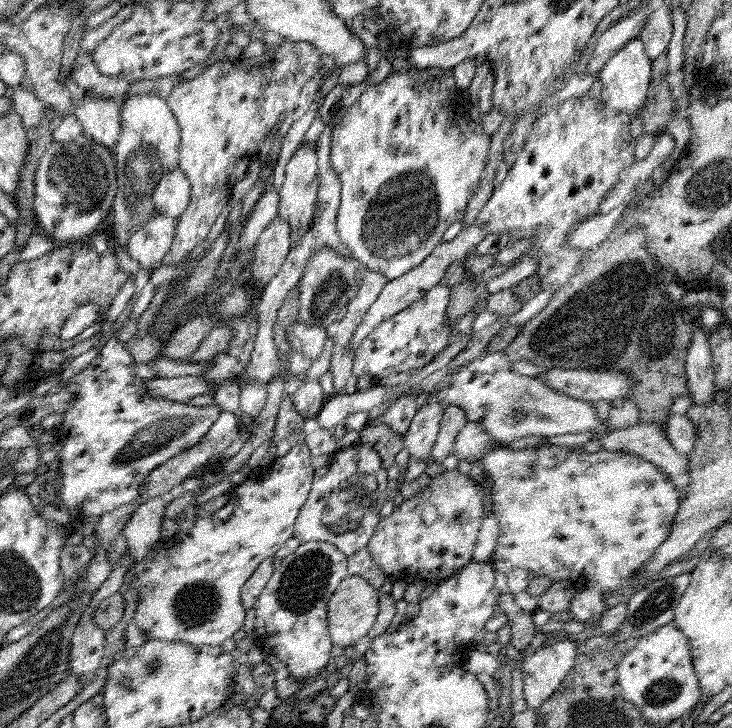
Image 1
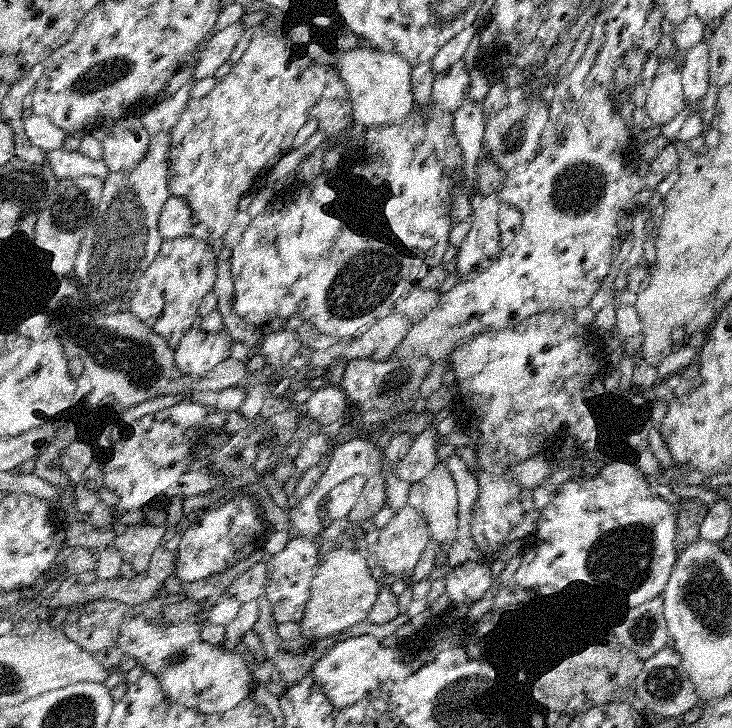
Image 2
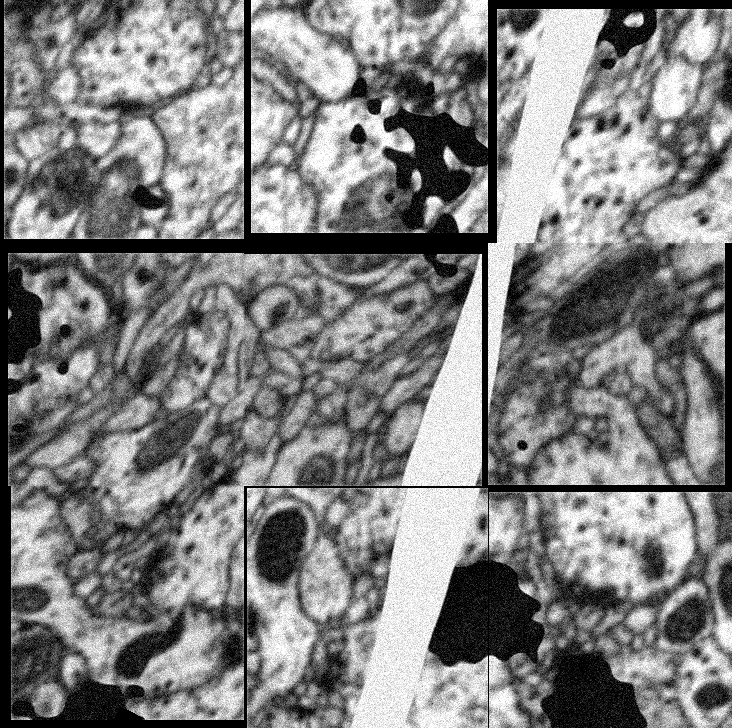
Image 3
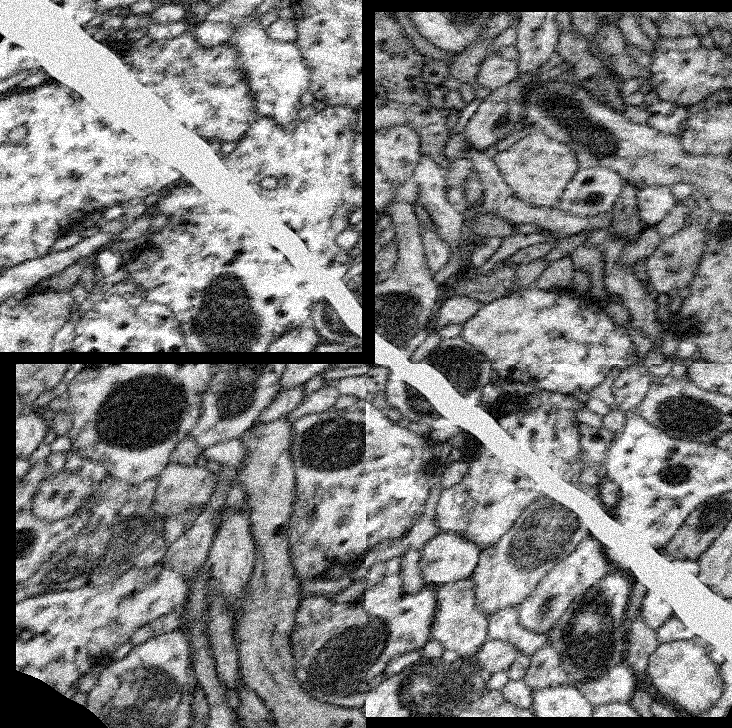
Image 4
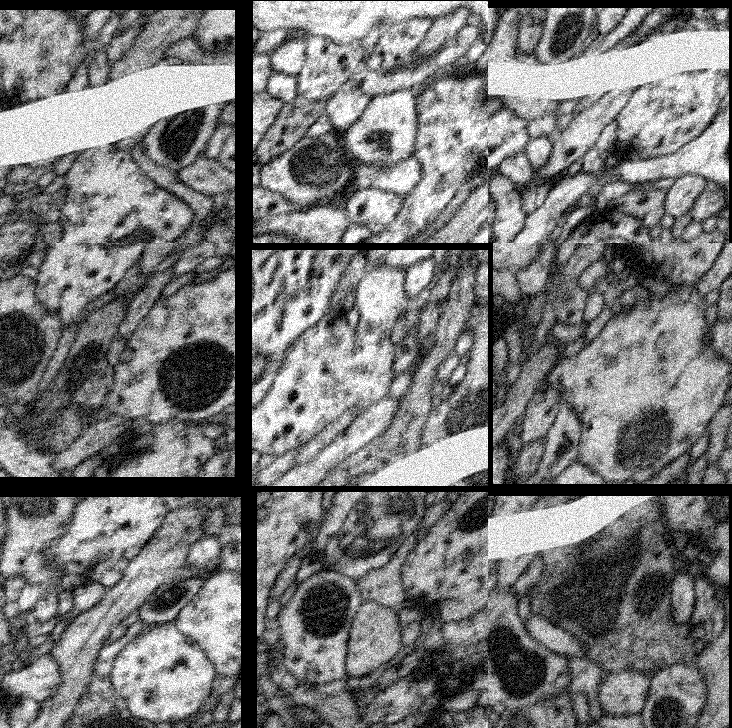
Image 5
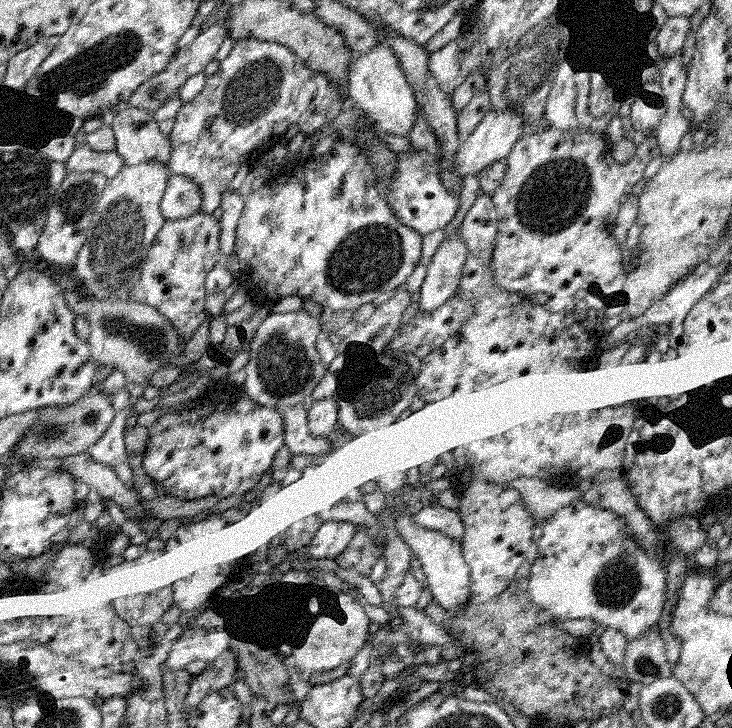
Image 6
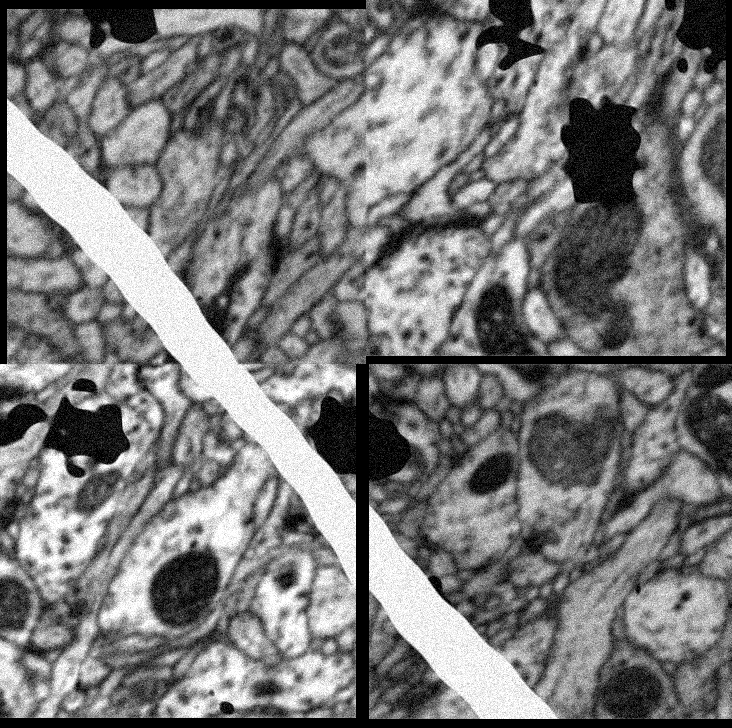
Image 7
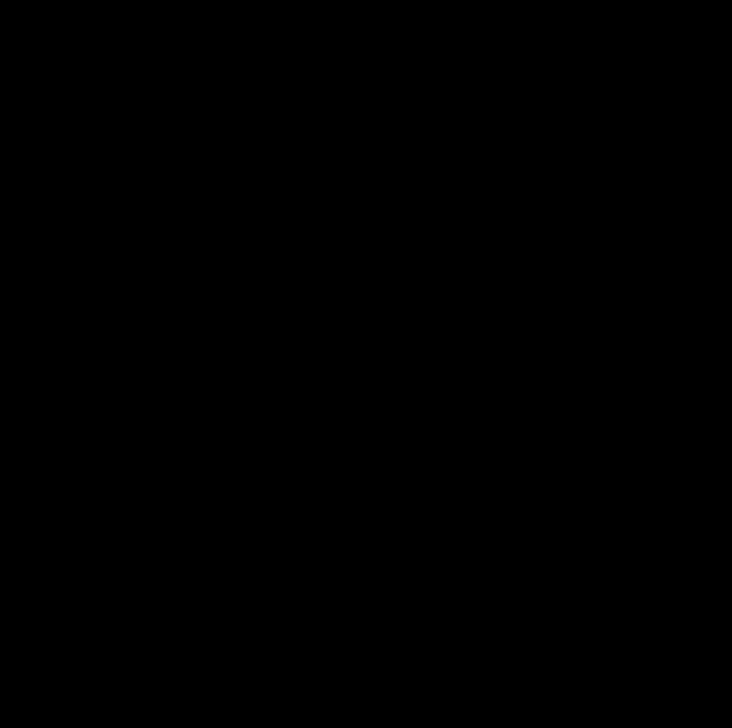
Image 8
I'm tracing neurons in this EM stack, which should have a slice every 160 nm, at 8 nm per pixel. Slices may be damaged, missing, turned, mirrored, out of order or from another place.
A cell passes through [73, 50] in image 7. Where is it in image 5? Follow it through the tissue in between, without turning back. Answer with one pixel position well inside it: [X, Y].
[289, 58]

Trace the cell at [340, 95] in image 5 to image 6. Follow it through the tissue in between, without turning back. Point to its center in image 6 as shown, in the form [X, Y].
[139, 141]

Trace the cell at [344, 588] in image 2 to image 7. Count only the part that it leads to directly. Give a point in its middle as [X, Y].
[337, 602]

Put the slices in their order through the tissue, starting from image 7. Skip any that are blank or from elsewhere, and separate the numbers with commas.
7, 5, 1, 3, 2, 6, 4

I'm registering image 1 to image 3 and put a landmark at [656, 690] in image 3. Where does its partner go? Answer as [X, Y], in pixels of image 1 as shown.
[609, 682]

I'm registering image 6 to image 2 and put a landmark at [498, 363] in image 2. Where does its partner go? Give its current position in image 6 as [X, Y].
[480, 363]

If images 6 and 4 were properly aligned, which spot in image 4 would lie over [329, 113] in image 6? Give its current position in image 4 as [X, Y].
[294, 604]

